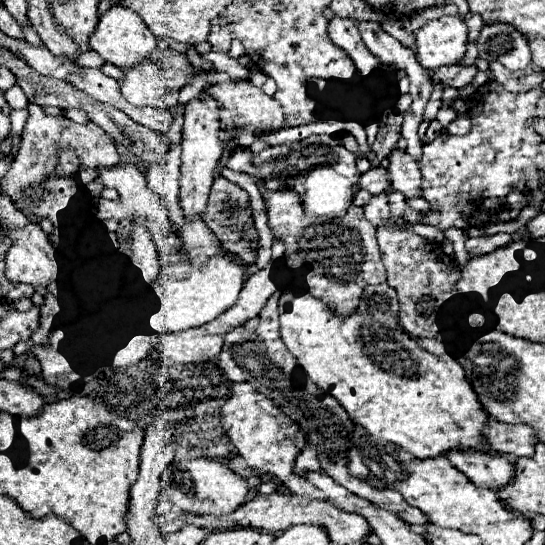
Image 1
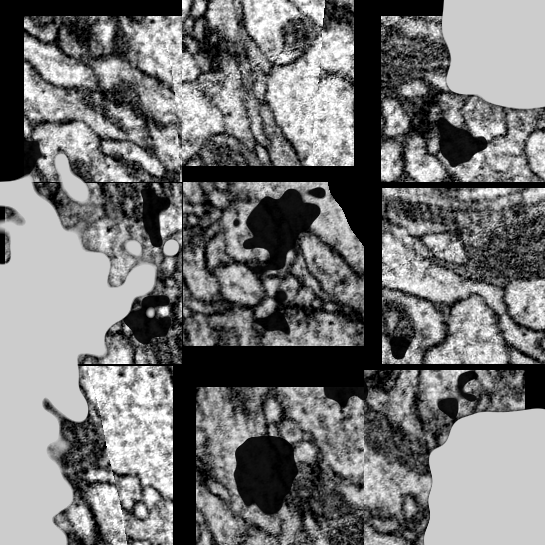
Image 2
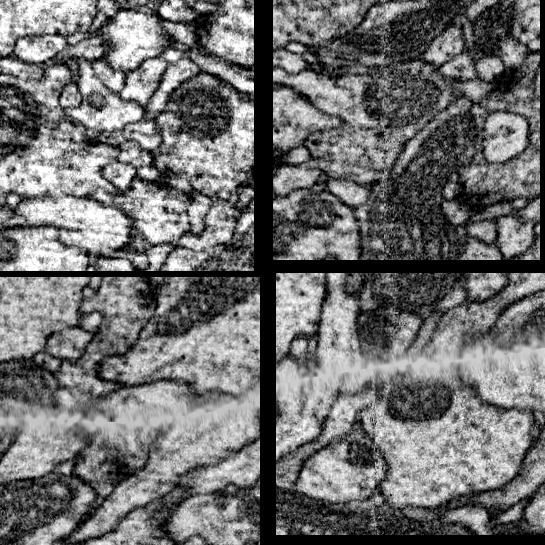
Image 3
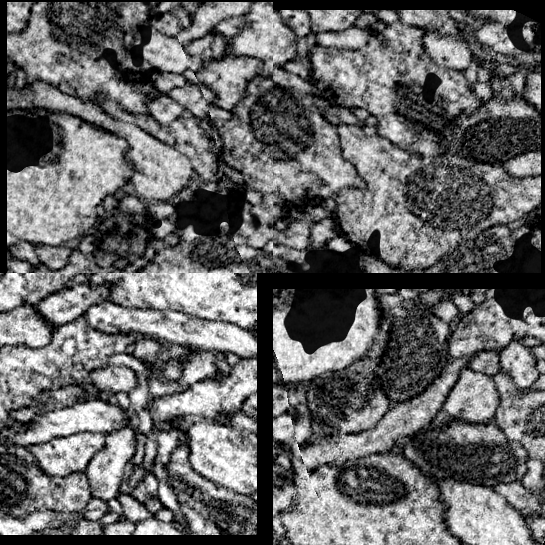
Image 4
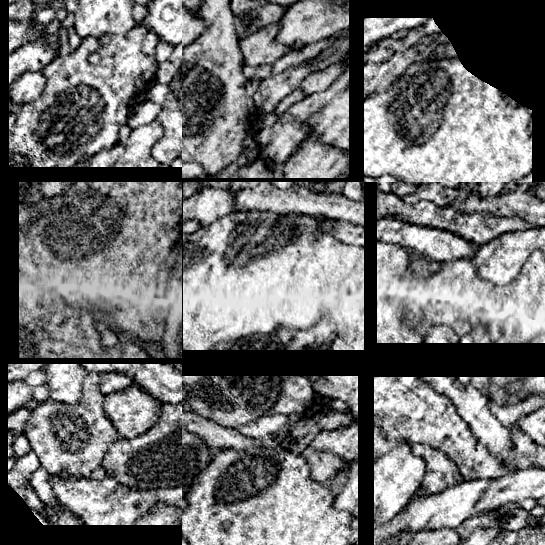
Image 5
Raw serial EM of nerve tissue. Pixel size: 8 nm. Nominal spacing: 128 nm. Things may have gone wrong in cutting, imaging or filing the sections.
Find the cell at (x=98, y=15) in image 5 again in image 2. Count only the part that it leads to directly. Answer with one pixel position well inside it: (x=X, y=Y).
(x=342, y=283)

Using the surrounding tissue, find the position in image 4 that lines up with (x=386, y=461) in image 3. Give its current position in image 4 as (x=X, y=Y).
(x=302, y=500)

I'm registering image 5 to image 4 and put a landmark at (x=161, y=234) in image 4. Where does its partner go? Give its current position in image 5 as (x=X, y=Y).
(x=358, y=200)

